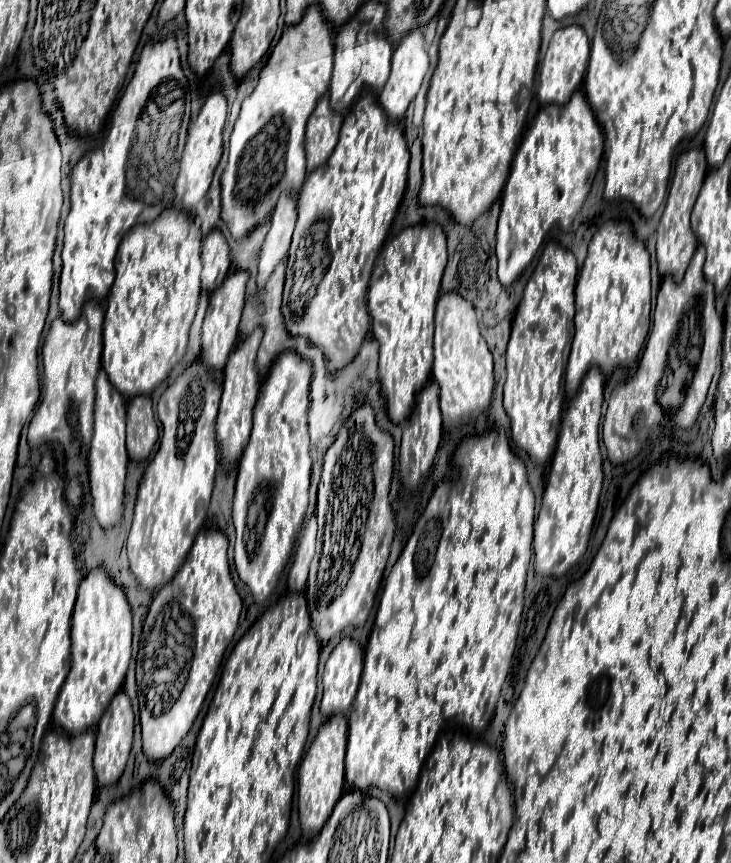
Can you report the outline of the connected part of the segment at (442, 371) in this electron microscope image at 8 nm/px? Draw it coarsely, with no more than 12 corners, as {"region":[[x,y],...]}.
{"region":[[471,301],[435,309],[443,427],[485,411],[493,357]]}

